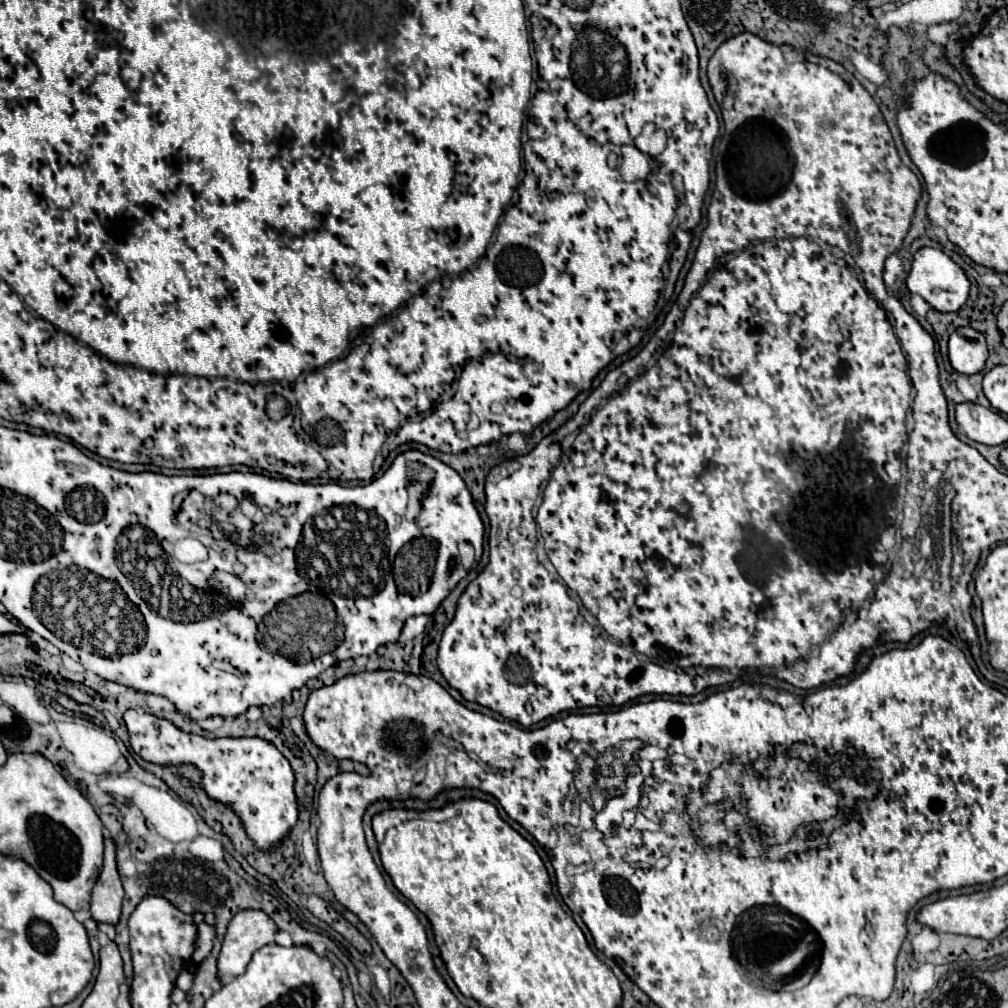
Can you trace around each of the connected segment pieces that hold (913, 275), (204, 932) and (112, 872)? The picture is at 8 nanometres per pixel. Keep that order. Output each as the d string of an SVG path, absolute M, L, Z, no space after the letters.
M922 247L914 253L914 261L912 261L912 269L906 279L906 287L910 293L916 293L922 299L926 299L926 303L932 309L940 313L952 313L952 311L958 311L966 303L970 281L966 273L946 253L934 247Z
M198 923L198 933L196 933L196 949L192 953L192 961L194 963L200 963L204 957L210 955L212 951L212 941L214 941L214 931L212 931L212 925L206 925L206 923Z
M106 839L104 869L92 891L92 905L90 905L92 919L96 923L118 925L122 899L124 899L124 889L116 869L116 845L112 843L112 839Z

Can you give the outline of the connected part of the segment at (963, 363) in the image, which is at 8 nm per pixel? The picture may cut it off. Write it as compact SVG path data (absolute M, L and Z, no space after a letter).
M970 327L956 329L948 341L948 359L958 373L974 375L982 371L988 359L988 347L984 335Z

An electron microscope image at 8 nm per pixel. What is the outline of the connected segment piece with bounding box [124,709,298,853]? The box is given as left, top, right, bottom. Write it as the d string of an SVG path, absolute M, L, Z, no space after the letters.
M140 709L126 711L124 723L126 723L128 735L130 735L130 745L132 745L134 753L138 753L144 761L150 761L154 765L164 765L164 767L168 767L168 765L196 765L198 771L202 773L200 785L206 791L208 799L224 803L226 807L230 807L234 811L234 815L240 819L246 835L248 835L248 839L254 841L256 849L268 853L268 851L274 851L278 845L282 845L288 839L292 827L298 821L294 773L292 773L288 759L272 743L268 743L260 737L240 737L240 739L198 737L192 733L184 733L178 727L172 727L172 723L168 723L166 719L156 719L150 713L142 713Z

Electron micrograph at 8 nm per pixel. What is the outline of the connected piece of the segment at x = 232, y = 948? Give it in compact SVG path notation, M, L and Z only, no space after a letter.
M240 911L232 917L218 955L218 979L228 981L246 971L252 953L274 943L276 925L264 911Z

